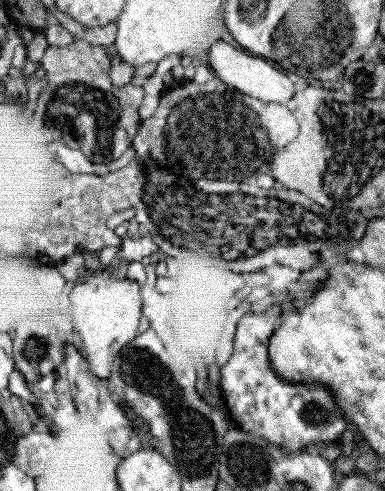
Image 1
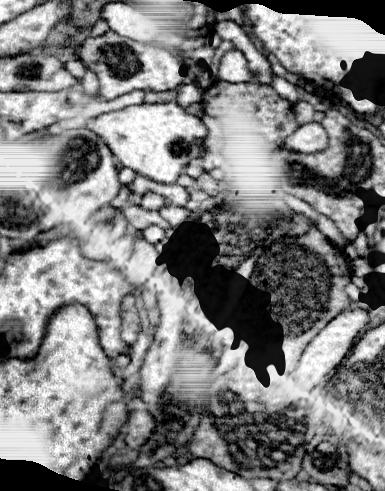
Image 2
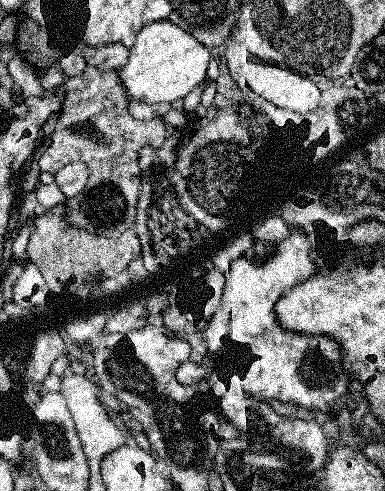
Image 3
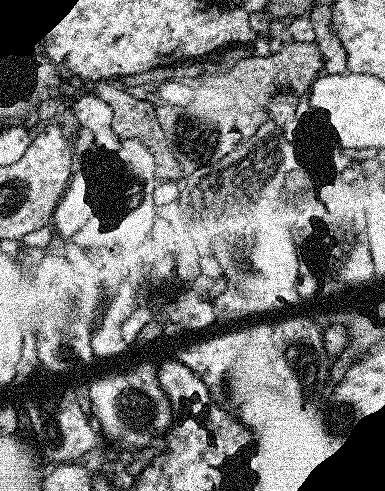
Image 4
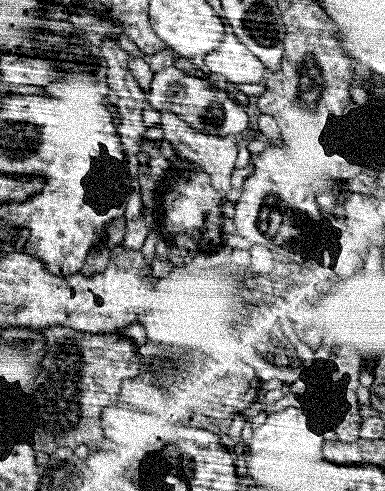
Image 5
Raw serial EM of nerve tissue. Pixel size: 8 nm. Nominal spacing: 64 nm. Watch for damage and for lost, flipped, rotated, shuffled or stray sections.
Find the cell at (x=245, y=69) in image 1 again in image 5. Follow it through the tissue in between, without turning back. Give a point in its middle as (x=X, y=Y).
(x=130, y=428)

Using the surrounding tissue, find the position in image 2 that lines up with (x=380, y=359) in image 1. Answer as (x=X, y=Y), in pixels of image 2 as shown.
(x=43, y=405)

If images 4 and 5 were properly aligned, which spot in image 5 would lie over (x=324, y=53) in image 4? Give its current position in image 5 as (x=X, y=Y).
(x=346, y=436)

